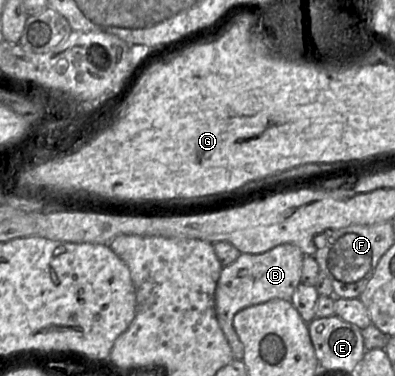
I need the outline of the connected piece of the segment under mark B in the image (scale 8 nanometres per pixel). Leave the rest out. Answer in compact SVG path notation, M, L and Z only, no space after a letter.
M280 244L260 254L240 253L230 265L222 268L215 290L216 316L236 360L242 360L244 346L234 327L233 319L240 310L272 299L291 301L292 295L301 283L302 250L293 244Z

